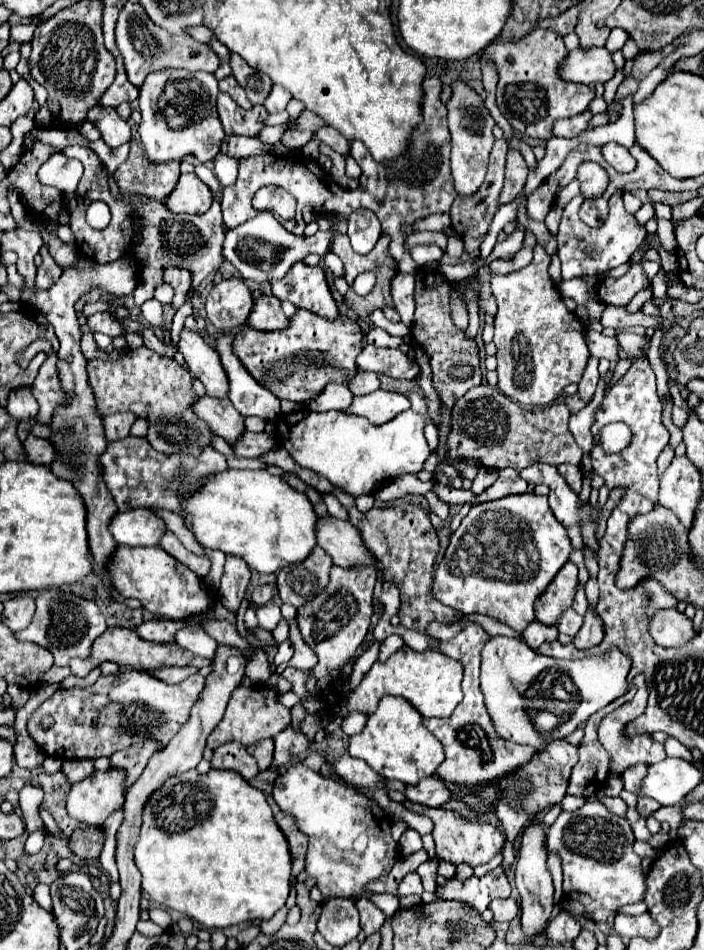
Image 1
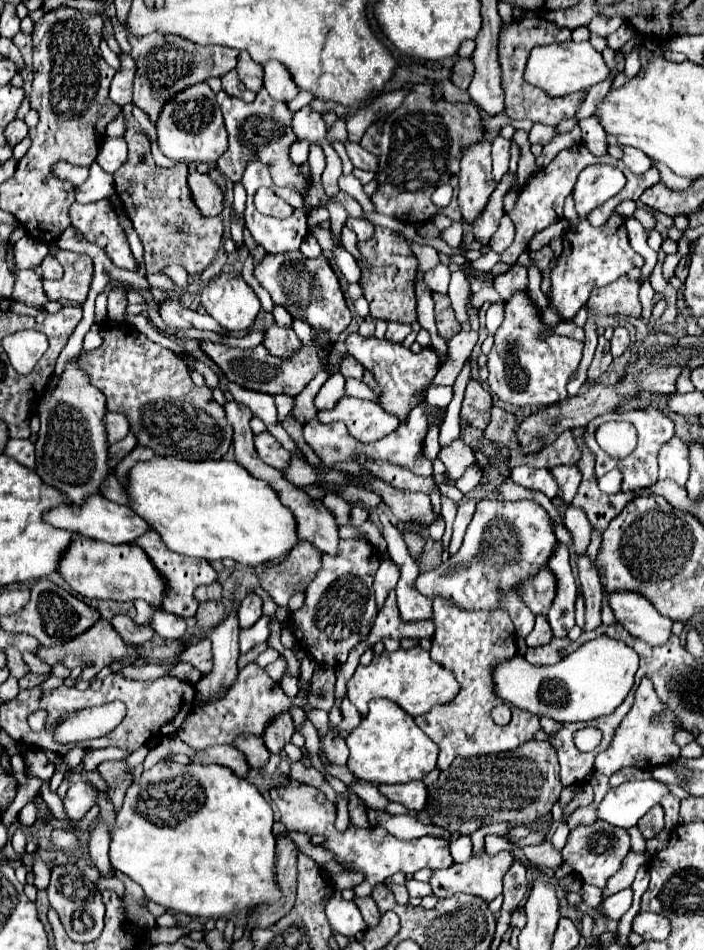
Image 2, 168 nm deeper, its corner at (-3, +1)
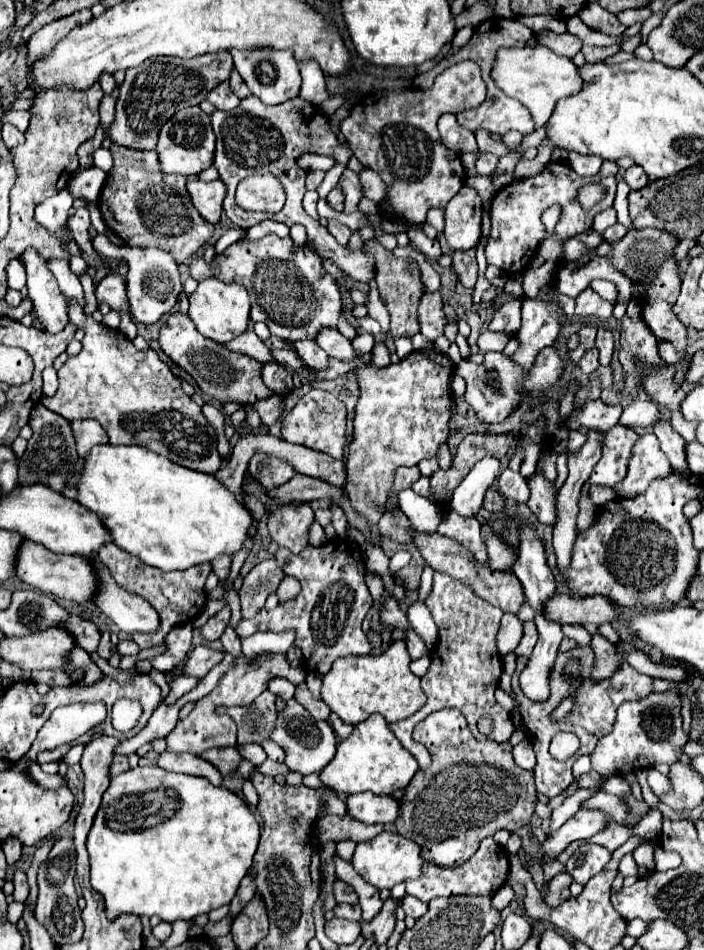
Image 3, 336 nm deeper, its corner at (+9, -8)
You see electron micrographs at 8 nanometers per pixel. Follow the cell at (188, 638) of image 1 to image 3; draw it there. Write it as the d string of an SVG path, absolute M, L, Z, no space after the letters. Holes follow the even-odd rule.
M90 556L94 564L98 564L98 576L102 576L102 586L104 590L98 592L100 600L94 600L94 604L122 630L128 634L140 632L140 634L150 634L160 628L160 616L158 612L140 596L126 592L120 588L110 572L106 572L106 566L100 564L100 560Z

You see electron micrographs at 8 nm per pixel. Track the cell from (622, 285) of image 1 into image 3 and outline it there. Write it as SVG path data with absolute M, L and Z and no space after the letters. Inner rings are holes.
M592 288L582 292L576 298L576 314L582 318L598 318L598 320L610 320L612 318L614 304L600 298Z

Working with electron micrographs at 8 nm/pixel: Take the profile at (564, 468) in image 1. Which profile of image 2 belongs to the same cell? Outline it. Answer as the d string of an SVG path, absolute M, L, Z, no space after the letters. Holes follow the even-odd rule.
M572 465L572 467L554 467L554 469L550 469L550 473L558 483L558 497L564 499L566 503L572 503L576 491L578 491L580 479L582 479L578 467L576 465Z

